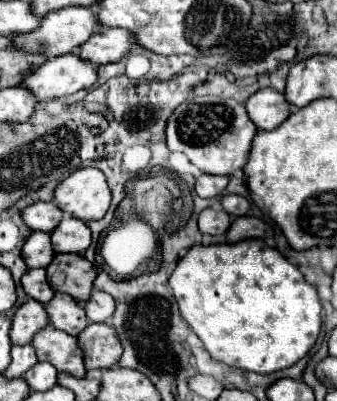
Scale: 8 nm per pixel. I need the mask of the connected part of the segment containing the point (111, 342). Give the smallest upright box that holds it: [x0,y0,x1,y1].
[79,324,121,368]

